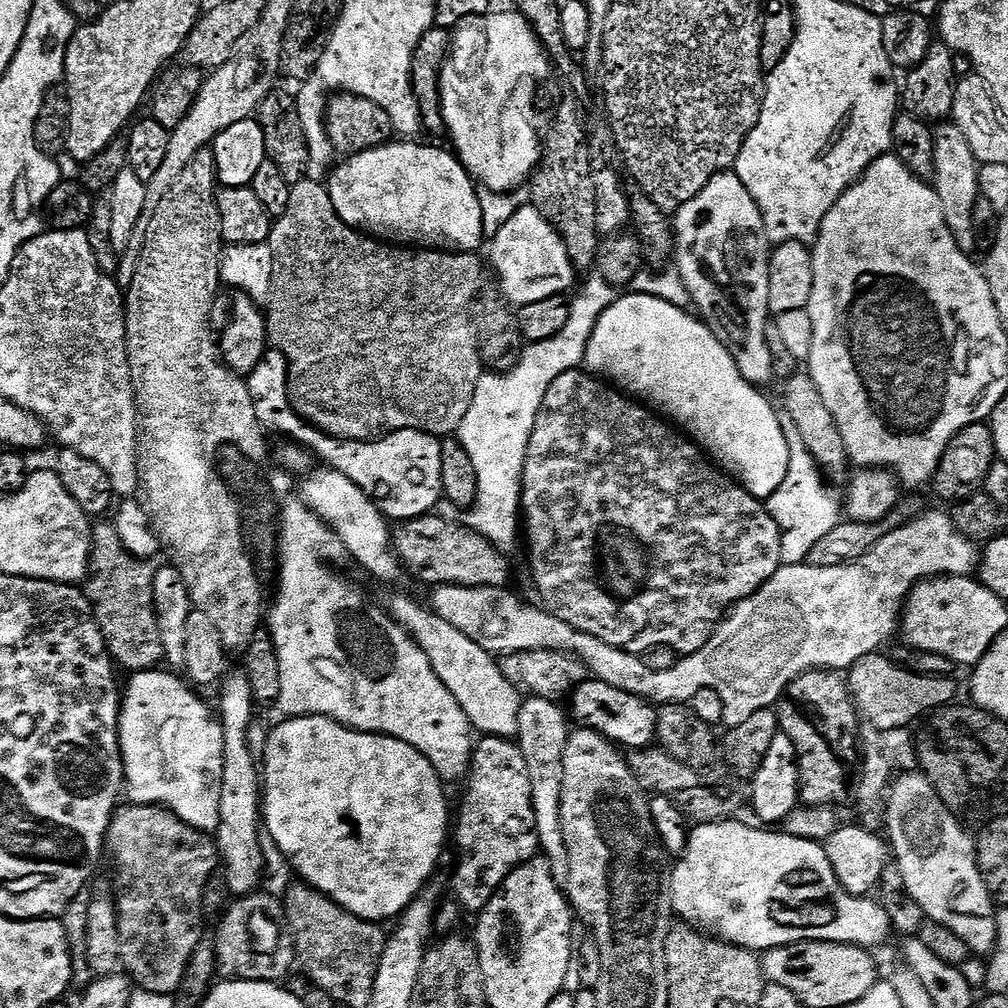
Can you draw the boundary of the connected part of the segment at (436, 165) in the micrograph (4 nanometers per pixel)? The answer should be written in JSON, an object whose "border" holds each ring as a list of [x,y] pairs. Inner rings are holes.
{"border":[[[389,142],[374,149],[368,149],[364,153],[358,153],[356,156],[347,157],[343,162],[337,163],[331,169],[330,175],[326,180],[328,197],[330,202],[334,202],[334,210],[338,210],[338,218],[346,222],[354,229],[357,229],[369,236],[374,236],[378,240],[391,242],[397,246],[415,246],[417,248],[426,248],[429,250],[439,250],[441,252],[476,252],[479,244],[486,240],[484,230],[484,219],[482,218],[482,206],[480,205],[480,193],[477,185],[471,176],[465,170],[463,164],[451,151],[443,152],[440,148],[427,148],[424,144],[396,144]]]}

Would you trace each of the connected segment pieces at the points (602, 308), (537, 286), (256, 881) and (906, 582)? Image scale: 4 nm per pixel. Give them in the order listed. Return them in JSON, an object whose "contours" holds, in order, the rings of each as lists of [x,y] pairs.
{"contours":[[[[589,275],[584,289],[570,300],[570,319],[566,326],[554,338],[546,342],[528,344],[520,355],[520,363],[508,372],[485,371],[478,378],[478,386],[474,390],[474,402],[470,402],[470,410],[466,410],[466,418],[462,418],[458,429],[458,439],[474,470],[477,471],[477,498],[471,508],[465,510],[453,503],[442,500],[437,504],[436,514],[444,520],[455,520],[466,528],[472,528],[490,541],[501,552],[511,553],[516,544],[516,531],[522,528],[522,489],[524,487],[524,463],[526,450],[530,446],[532,431],[536,425],[538,414],[542,410],[542,402],[546,398],[546,390],[562,374],[579,369],[584,364],[584,355],[588,349],[590,338],[594,334],[594,326],[602,318],[602,314],[618,299],[617,289],[612,288],[600,275]]],[[[533,206],[520,207],[491,240],[490,268],[496,271],[498,287],[513,306],[542,302],[542,298],[551,296],[563,296],[569,291],[567,288],[571,286],[572,279],[578,276],[558,230]]],[[[243,671],[227,673],[226,679],[223,681],[222,687],[219,689],[220,692],[220,712],[218,708],[218,719],[222,730],[224,731],[224,765],[222,766],[222,798],[220,799],[220,824],[216,828],[214,833],[214,839],[218,845],[219,855],[222,857],[222,876],[224,872],[224,880],[228,883],[228,888],[233,893],[233,897],[239,898],[242,896],[251,896],[261,887],[260,879],[266,876],[264,868],[263,854],[261,846],[259,844],[259,834],[262,831],[262,772],[258,767],[258,760],[252,757],[252,744],[248,741],[248,731],[252,728],[252,708],[254,709],[254,701],[251,692],[251,683],[248,680],[247,675]]],[[[927,512],[884,535],[864,557],[854,562],[832,567],[814,567],[807,562],[782,564],[754,595],[732,606],[700,650],[677,659],[672,668],[661,672],[644,666],[637,653],[624,652],[621,648],[599,641],[568,622],[562,622],[562,618],[552,616],[540,606],[531,608],[528,604],[520,604],[507,587],[463,588],[460,584],[442,584],[433,591],[436,593],[432,596],[430,607],[436,615],[446,618],[454,630],[462,630],[470,642],[478,642],[482,650],[497,657],[526,650],[565,652],[567,656],[580,659],[595,679],[618,690],[626,690],[626,694],[634,694],[656,706],[688,704],[699,690],[717,690],[722,697],[723,725],[729,729],[737,728],[758,710],[773,707],[790,682],[802,673],[817,670],[844,672],[862,657],[877,653],[895,630],[897,633],[907,598],[922,580],[945,575],[969,576],[979,569],[979,547],[959,533],[953,517],[949,513]]]]}

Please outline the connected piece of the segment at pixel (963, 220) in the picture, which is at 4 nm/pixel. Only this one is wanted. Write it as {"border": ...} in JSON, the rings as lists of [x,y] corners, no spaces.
{"border":[[[940,122],[935,125],[932,137],[936,143],[934,162],[936,179],[934,187],[946,214],[946,226],[950,226],[950,234],[954,234],[954,242],[963,252],[975,253],[978,229],[976,226],[976,204],[982,200],[979,188],[979,172],[981,165],[974,158],[974,150],[970,150],[970,142],[966,142],[966,134],[958,130],[955,122]]]}

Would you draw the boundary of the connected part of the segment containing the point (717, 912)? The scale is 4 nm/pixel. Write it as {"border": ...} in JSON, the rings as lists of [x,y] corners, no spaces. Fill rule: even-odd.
{"border":[[[735,818],[697,823],[689,831],[686,850],[670,872],[672,911],[683,923],[703,930],[715,939],[760,954],[769,948],[800,944],[804,940],[853,944],[869,950],[876,950],[879,944],[887,942],[892,924],[886,918],[886,910],[875,899],[855,896],[839,884],[823,843],[794,838],[782,830],[751,828],[739,822]]]}

